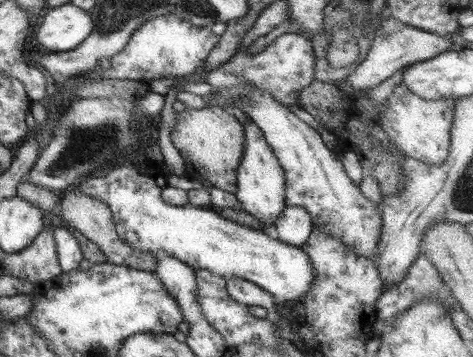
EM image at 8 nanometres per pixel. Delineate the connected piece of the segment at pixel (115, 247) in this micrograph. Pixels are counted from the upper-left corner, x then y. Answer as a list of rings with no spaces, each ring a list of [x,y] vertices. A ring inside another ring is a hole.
[[[68,189],[65,197],[61,198],[61,211],[62,218],[68,222],[71,228],[75,228],[88,240],[97,244],[99,250],[104,253],[108,263],[124,265],[128,268],[146,272],[155,272],[157,261],[155,256],[152,256],[152,253],[138,251],[124,243],[123,240],[120,240],[115,229],[112,213],[105,202]]]

